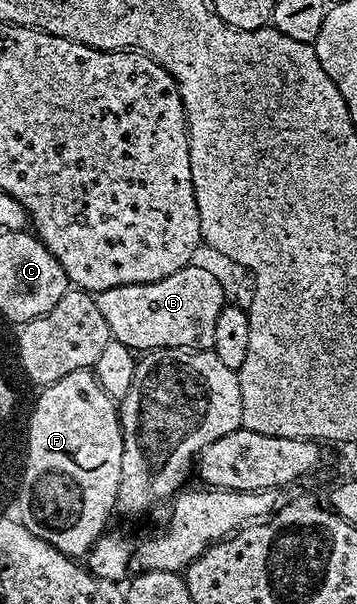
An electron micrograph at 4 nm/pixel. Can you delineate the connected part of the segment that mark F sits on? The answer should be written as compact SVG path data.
M89 369L67 373L67 377L59 377L59 381L42 386L40 391L29 419L29 456L21 475L16 514L35 537L47 541L56 551L79 559L88 556L95 540L106 534L109 518L115 515L123 469L121 412Z

